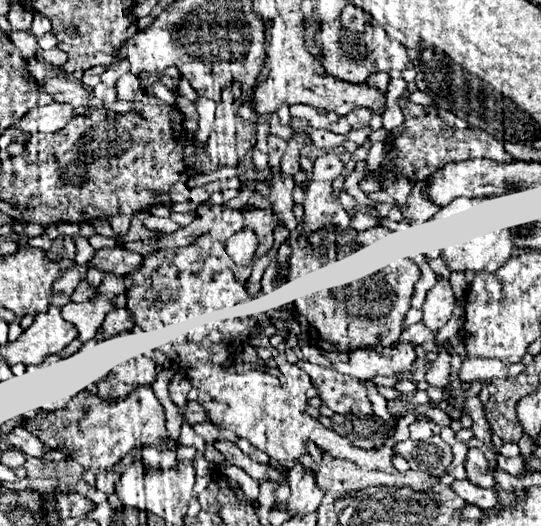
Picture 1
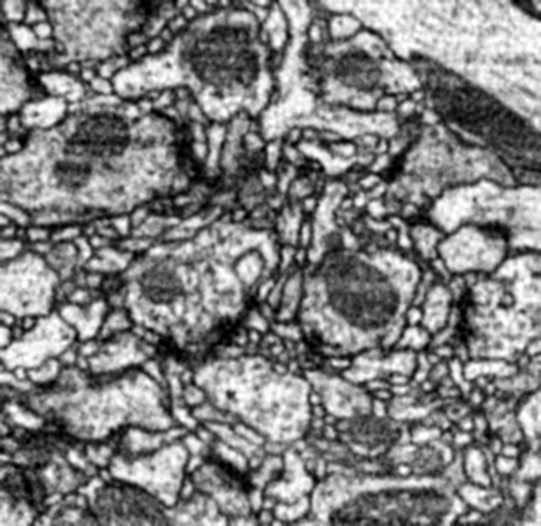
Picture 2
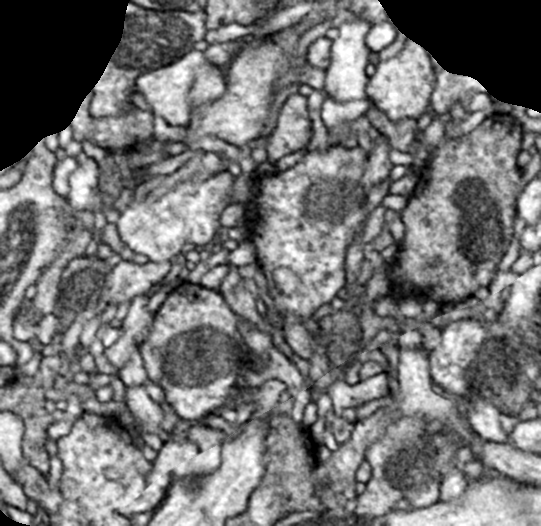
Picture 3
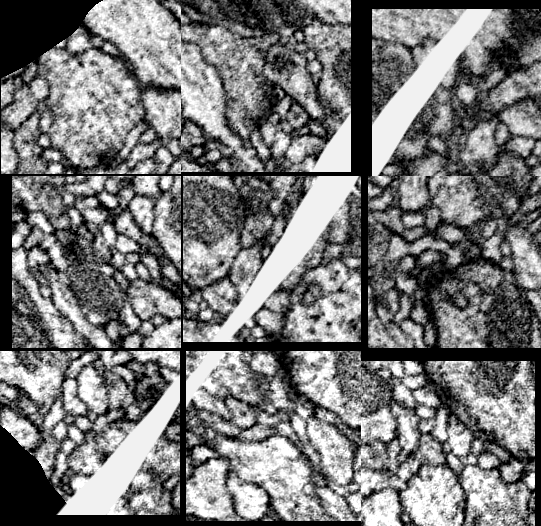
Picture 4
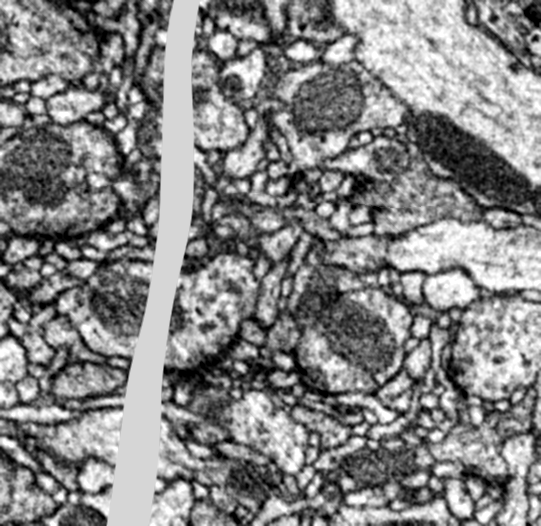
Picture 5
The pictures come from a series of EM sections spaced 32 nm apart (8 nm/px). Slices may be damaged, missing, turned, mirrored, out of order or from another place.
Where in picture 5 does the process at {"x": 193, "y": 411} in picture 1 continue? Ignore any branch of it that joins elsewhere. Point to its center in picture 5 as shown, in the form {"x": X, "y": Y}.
{"x": 207, "y": 434}

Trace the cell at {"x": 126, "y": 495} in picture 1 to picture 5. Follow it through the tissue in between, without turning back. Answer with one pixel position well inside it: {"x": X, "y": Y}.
{"x": 165, "y": 515}

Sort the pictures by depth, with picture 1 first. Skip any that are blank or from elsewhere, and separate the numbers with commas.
1, 2, 3, 4, 5

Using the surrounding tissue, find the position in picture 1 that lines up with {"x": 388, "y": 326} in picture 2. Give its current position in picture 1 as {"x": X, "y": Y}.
{"x": 388, "y": 325}

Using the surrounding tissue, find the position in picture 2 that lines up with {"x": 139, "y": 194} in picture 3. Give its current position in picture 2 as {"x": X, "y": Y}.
{"x": 263, "y": 439}

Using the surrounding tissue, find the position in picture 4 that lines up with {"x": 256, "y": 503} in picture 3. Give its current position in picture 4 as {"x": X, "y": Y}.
{"x": 210, "y": 50}

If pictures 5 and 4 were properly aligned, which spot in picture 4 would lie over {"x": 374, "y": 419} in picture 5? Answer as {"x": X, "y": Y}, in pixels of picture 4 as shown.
{"x": 130, "y": 256}

